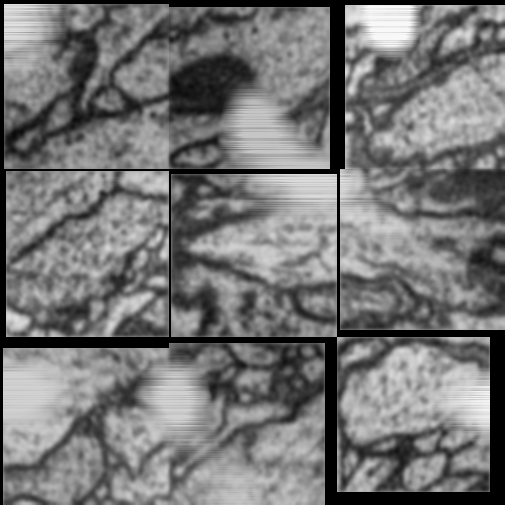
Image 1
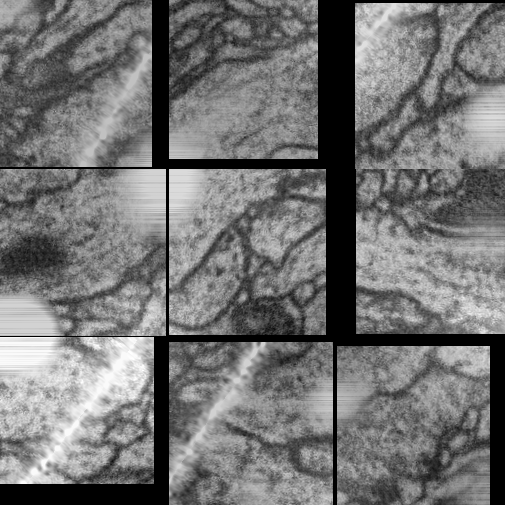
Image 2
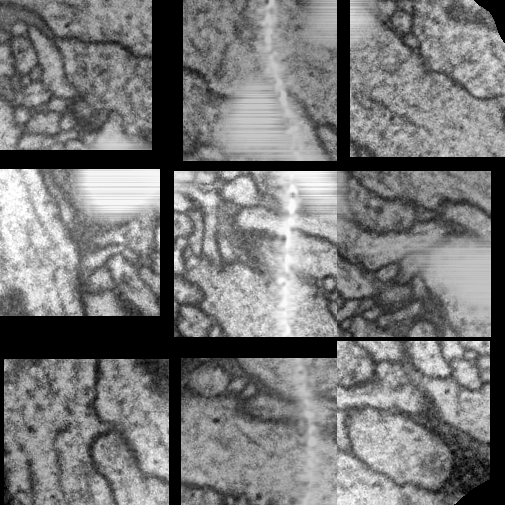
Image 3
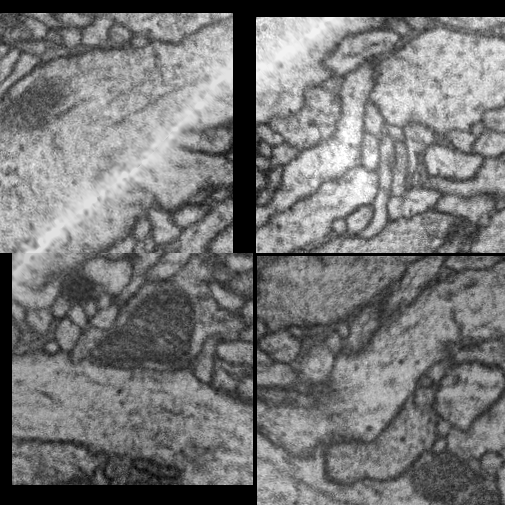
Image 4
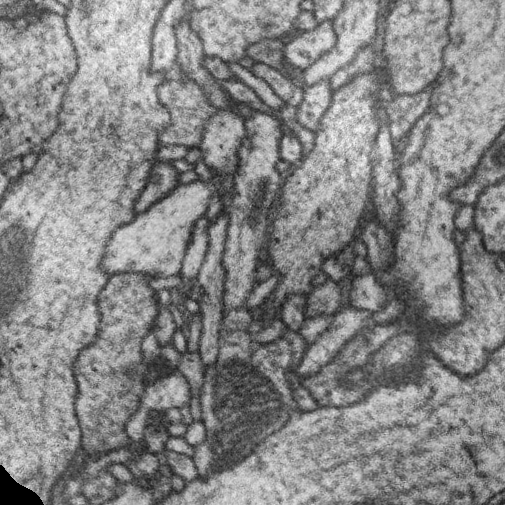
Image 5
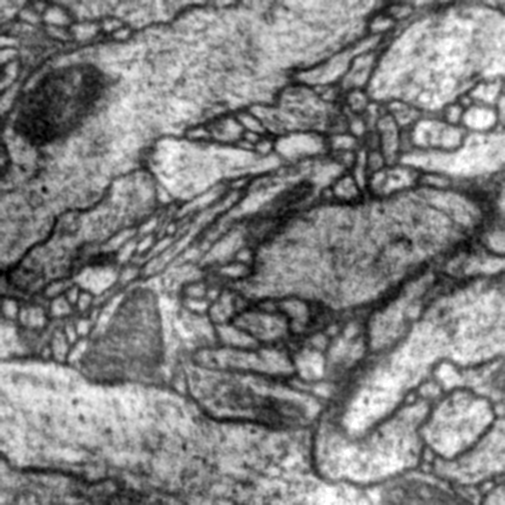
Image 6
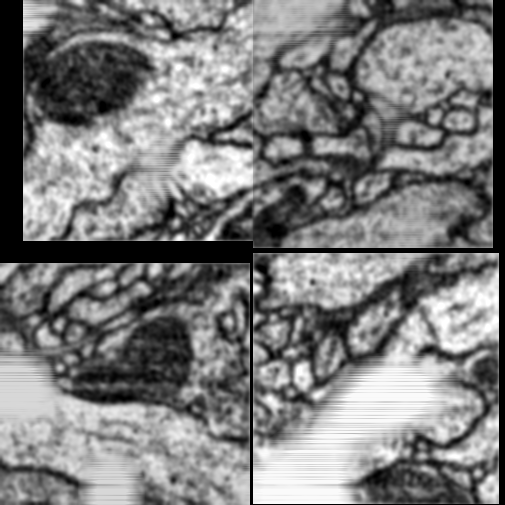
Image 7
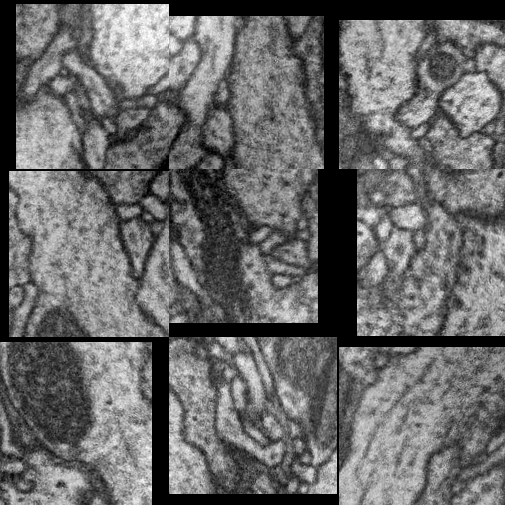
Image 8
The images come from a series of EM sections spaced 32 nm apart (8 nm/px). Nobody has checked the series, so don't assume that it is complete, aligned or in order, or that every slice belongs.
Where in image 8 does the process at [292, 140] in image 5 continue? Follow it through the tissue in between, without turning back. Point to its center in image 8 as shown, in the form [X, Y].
[211, 168]

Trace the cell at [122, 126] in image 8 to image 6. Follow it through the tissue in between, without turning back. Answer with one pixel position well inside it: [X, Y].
[358, 102]

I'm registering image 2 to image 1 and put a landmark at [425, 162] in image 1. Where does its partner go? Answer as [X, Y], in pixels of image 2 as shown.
[232, 351]

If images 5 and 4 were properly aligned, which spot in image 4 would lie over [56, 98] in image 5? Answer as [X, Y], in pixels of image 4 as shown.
[197, 21]

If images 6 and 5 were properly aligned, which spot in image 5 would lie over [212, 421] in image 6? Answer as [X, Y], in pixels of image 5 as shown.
[352, 410]

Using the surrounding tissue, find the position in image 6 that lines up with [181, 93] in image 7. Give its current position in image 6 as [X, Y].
[145, 91]

